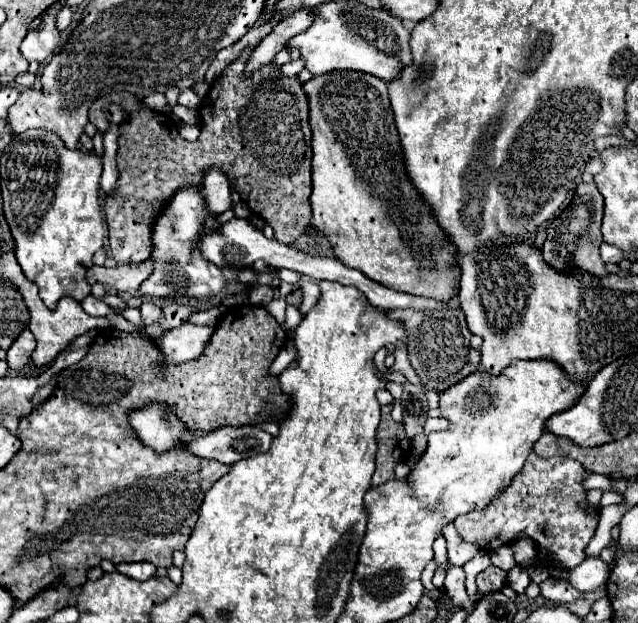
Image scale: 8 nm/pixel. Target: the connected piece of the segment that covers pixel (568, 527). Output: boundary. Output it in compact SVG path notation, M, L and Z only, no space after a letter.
M531 453L523 471L513 477L513 483L499 495L499 499L493 499L493 503L481 511L471 511L455 519L457 533L463 541L467 533L471 539L467 543L481 549L495 547L495 543L503 545L521 537L531 537L543 559L555 559L563 563L563 567L575 569L585 559L583 549L595 533L599 515L599 509L585 501L587 491L583 489L583 479L587 475L589 473L581 463L573 459L541 459Z

